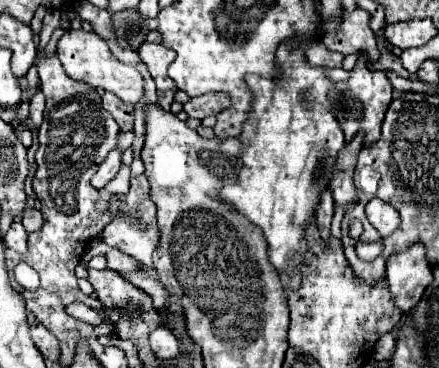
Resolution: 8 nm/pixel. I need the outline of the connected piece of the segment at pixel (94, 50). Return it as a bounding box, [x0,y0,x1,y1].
[58,30,144,102]

